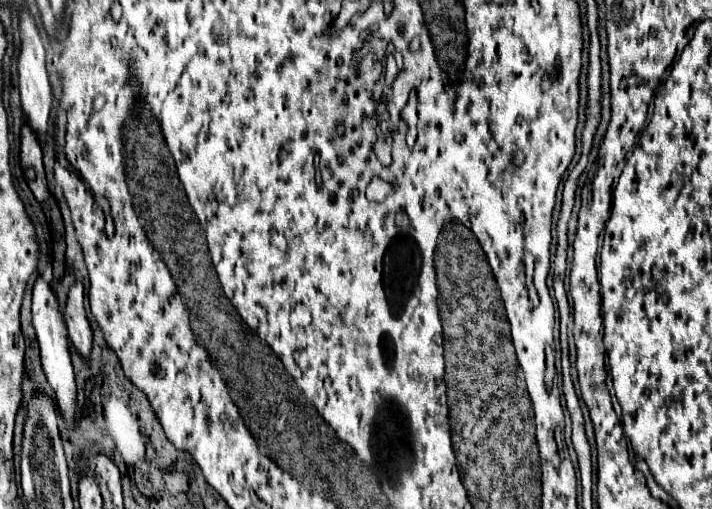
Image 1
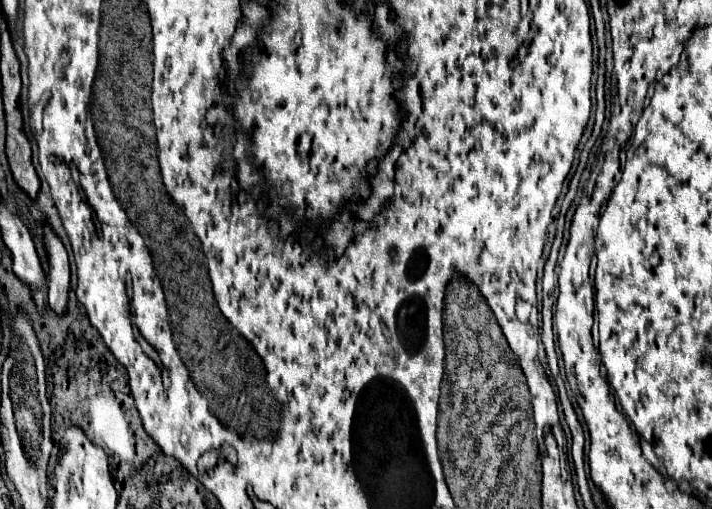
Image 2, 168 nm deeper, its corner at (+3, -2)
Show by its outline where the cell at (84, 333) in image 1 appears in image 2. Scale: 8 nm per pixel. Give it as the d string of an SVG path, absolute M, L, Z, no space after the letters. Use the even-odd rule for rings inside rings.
M45 227L45 245L49 251L49 307L57 315L67 313L69 303L69 283L71 283L71 269L69 259L63 243L53 235L49 227Z

